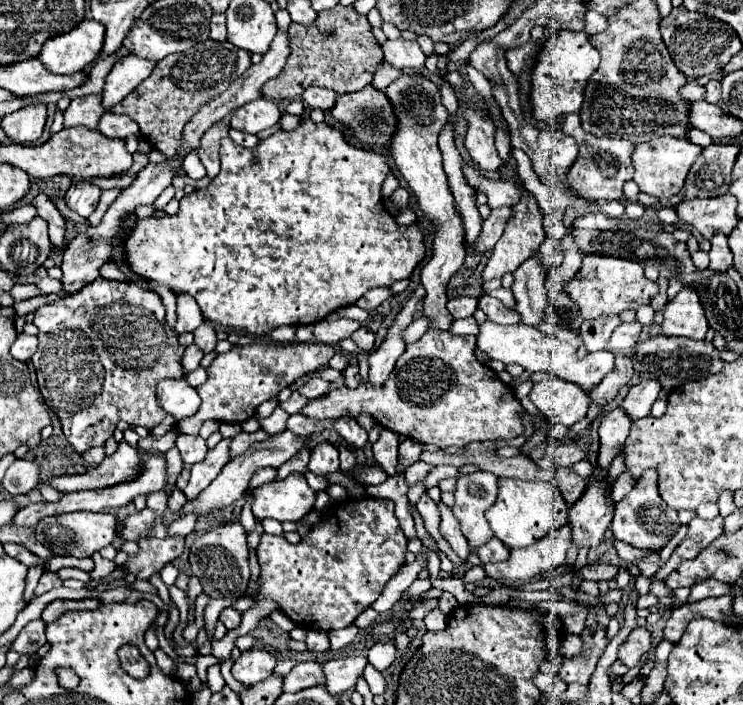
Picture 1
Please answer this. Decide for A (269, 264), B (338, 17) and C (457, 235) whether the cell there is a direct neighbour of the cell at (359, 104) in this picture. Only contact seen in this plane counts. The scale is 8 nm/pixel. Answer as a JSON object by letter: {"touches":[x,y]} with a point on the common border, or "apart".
{"A":{"touches":[370,149]},"B":{"touches":[356,90]},"C":{"touches":[394,113]}}

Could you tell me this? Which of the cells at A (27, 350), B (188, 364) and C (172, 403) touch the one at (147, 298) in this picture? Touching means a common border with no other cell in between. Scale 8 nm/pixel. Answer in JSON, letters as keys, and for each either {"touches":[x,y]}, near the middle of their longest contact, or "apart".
{"A":{"touches":[36,348]},"B":{"touches":[181,362]},"C":{"touches":[156,391]}}

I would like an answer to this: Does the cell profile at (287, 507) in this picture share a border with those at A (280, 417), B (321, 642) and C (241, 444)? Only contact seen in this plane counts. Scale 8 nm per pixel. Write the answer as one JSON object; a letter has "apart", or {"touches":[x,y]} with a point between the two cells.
{"A":"apart","B":"apart","C":"apart"}

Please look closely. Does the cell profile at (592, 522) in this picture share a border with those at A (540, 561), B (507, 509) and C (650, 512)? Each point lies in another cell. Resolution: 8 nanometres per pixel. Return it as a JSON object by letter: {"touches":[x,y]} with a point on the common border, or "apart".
{"A":{"touches":[570,534]},"B":{"touches":[568,514]},"C":{"touches":[612,518]}}

